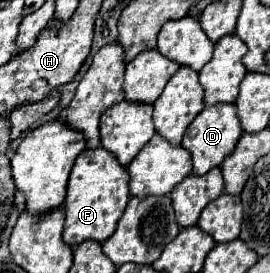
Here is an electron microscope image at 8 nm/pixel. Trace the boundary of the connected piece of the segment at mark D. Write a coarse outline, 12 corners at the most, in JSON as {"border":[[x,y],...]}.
{"border":[[235,103],[207,105],[183,147],[201,175],[223,163],[243,135]]}

